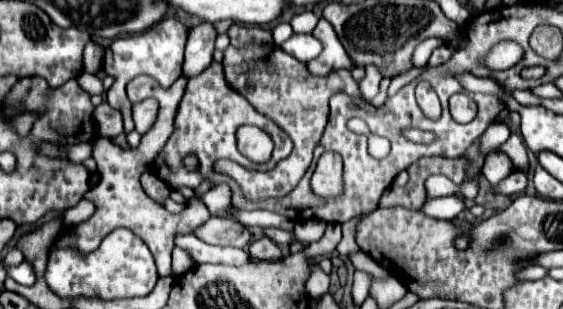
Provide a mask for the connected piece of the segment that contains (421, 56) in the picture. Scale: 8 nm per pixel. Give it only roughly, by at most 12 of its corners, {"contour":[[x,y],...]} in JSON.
{"contour":[[426,39],[412,55],[414,67],[426,65],[432,51],[444,45],[442,39]]}

